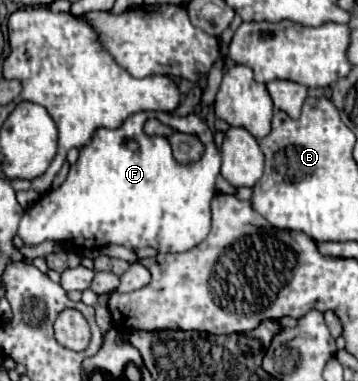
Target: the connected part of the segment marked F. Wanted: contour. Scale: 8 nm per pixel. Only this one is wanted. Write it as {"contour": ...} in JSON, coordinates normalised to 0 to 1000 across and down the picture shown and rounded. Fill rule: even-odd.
{"contour":[[[441,291],[380,297],[324,339],[279,333],[268,344],[257,370],[223,391],[223,412],[196,438],[184,475],[162,496],[140,496],[134,507],[123,507],[101,533],[89,533],[89,543],[67,554],[50,617],[67,643],[112,643],[123,633],[196,633],[212,638],[212,648],[223,654],[279,654],[318,638],[358,654],[430,648],[447,664],[508,664],[564,638],[587,612],[587,528],[603,512],[598,475],[609,454],[615,402],[598,381],[592,344],[559,307],[547,307],[542,297],[520,307]],[[419,307],[436,307],[508,349],[553,354],[553,365],[575,381],[564,417],[536,433],[503,433],[497,423],[486,423],[464,360],[419,360],[402,349],[402,323]]]}

